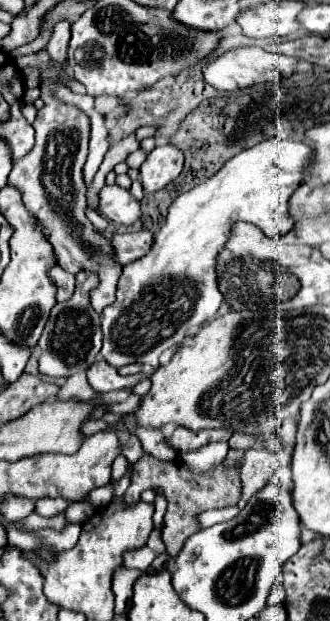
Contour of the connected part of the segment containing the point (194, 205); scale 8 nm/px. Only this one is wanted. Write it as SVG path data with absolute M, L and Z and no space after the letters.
M263 140L253 148L233 156L213 178L197 184L181 194L167 212L165 224L143 258L127 264L117 284L117 300L103 310L103 352L101 356L115 368L131 362L147 362L159 366L159 356L171 346L183 342L187 328L201 326L219 310L223 298L217 288L217 256L229 240L231 228L237 222L251 222L269 238L279 238L293 230L295 220L289 214L289 198L305 180L305 170L313 164L313 148L293 140Z

